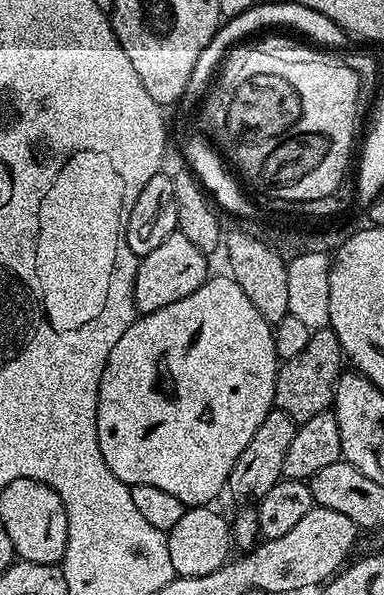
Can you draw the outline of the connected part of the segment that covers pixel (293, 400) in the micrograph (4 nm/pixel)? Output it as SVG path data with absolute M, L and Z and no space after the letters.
M332 329L313 331L304 352L285 359L279 365L278 379L274 389L274 404L283 410L296 424L312 420L312 416L325 414L334 404L334 387L344 373L342 345Z

